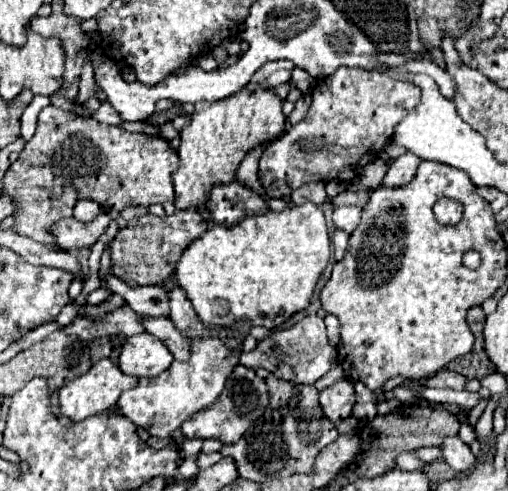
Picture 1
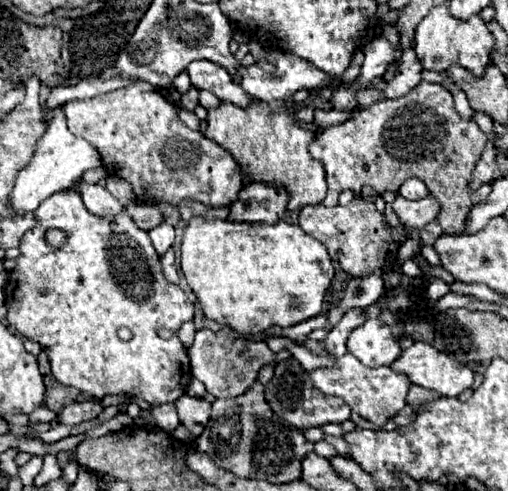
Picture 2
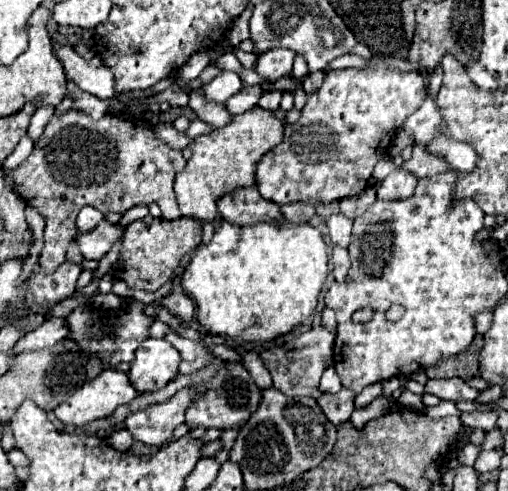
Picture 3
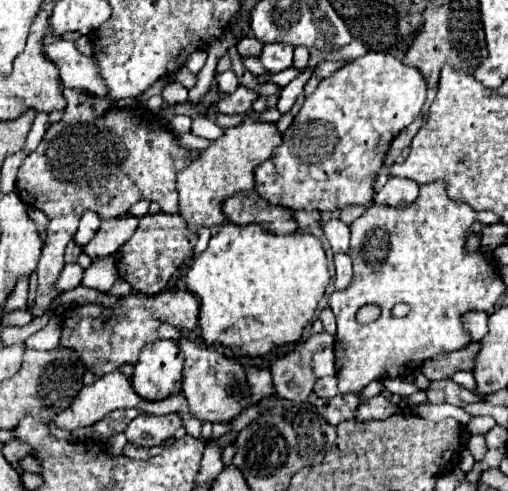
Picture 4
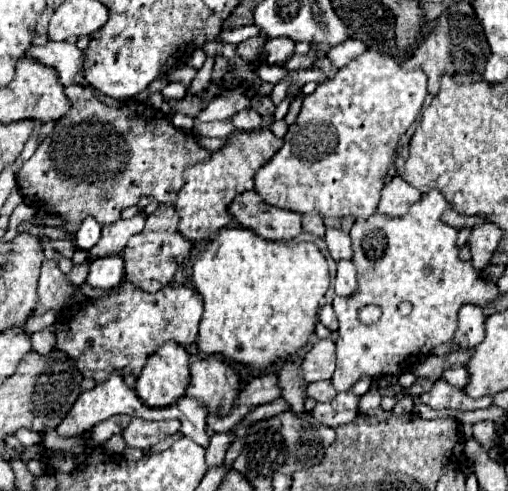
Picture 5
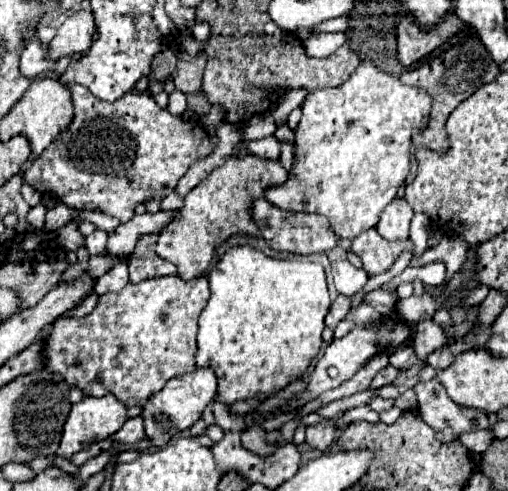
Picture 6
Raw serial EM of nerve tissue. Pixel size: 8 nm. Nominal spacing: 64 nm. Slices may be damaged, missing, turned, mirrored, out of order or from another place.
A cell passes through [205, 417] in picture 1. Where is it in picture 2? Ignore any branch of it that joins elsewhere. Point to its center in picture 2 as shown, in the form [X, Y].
[289, 394]

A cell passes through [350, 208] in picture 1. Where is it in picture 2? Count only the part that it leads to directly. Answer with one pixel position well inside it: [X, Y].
[162, 236]

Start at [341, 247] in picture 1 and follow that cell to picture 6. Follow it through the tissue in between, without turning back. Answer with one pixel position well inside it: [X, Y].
[385, 303]

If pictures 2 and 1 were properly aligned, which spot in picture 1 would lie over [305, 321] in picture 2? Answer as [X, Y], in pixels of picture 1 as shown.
[214, 328]

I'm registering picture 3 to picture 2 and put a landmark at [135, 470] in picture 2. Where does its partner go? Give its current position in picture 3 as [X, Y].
[404, 450]

